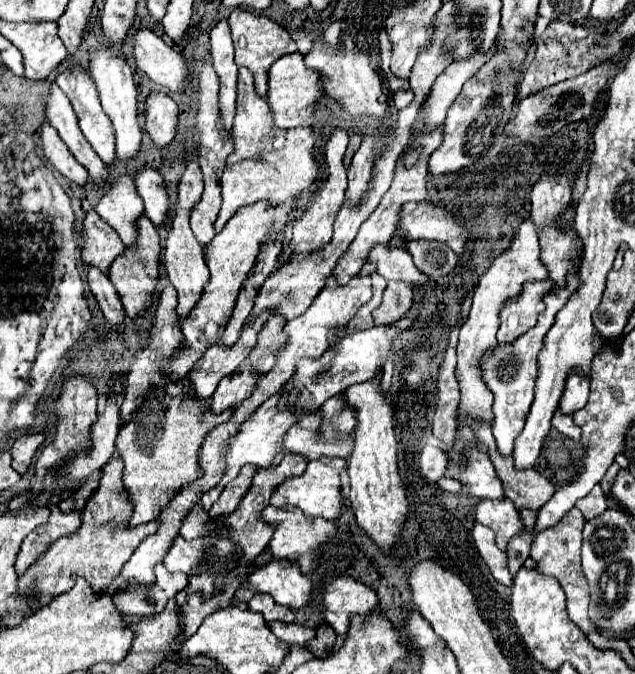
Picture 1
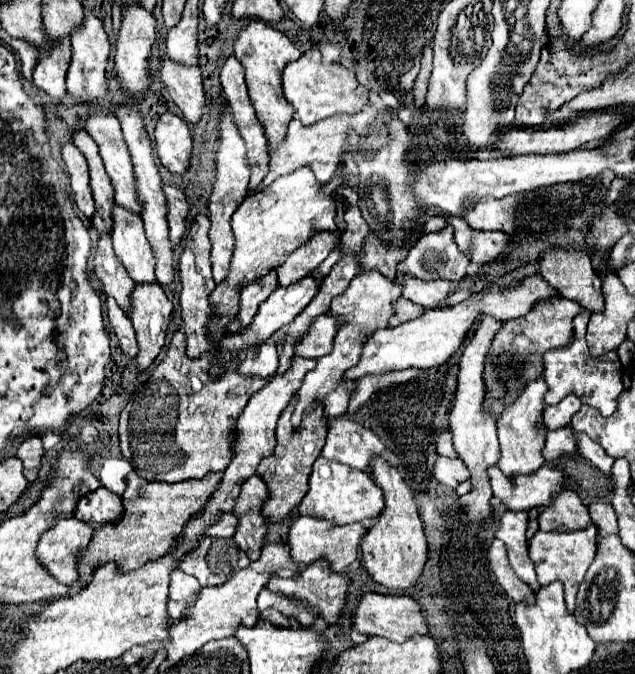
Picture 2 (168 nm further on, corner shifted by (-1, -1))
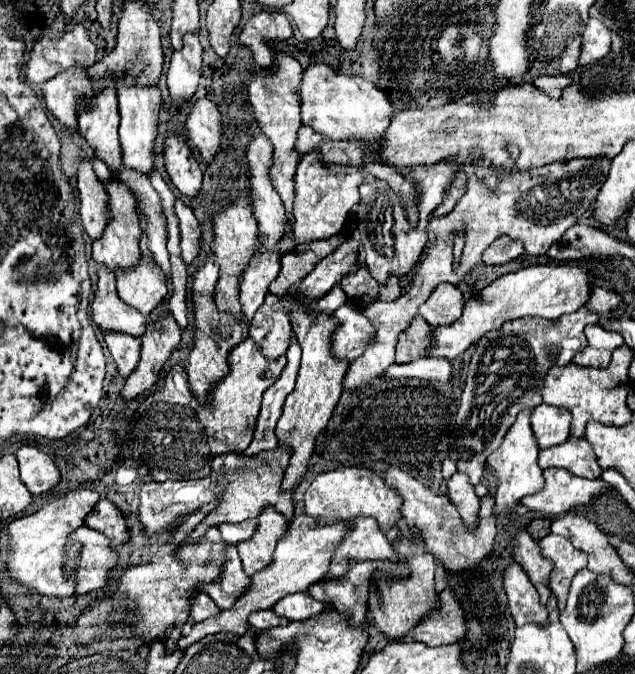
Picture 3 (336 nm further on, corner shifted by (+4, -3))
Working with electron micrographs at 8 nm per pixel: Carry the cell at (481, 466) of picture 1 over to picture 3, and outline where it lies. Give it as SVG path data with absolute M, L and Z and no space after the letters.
M562 468L544 470L546 484L540 492L522 500L524 506L542 512L546 516L560 516L580 506L588 506L590 500L598 494L612 490L604 480L588 480L580 478Z

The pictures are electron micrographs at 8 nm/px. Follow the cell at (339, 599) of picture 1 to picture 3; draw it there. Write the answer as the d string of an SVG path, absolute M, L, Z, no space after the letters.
M440 592L440 610L434 616L426 618L422 624L418 624L410 634L416 642L424 642L428 646L454 644L458 640L464 640L468 634L466 614L454 592Z

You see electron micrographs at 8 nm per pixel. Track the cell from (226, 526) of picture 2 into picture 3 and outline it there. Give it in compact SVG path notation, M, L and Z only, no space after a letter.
M256 518L254 520L244 520L244 522L238 522L238 524L220 524L220 534L222 534L222 540L228 542L228 544L238 544L238 542L244 542L246 538L252 538L252 534L256 532Z

